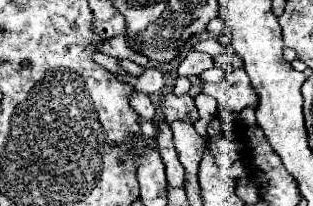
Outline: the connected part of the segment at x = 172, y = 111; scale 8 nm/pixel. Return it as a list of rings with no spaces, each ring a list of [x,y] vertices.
[[[167,95],[163,97],[163,103],[161,103],[161,111],[165,115],[167,121],[173,121],[173,119],[181,119],[185,123],[195,123],[199,119],[197,115],[197,107],[195,107],[195,101],[189,97],[189,95],[183,95],[183,97],[177,97],[177,95]]]

